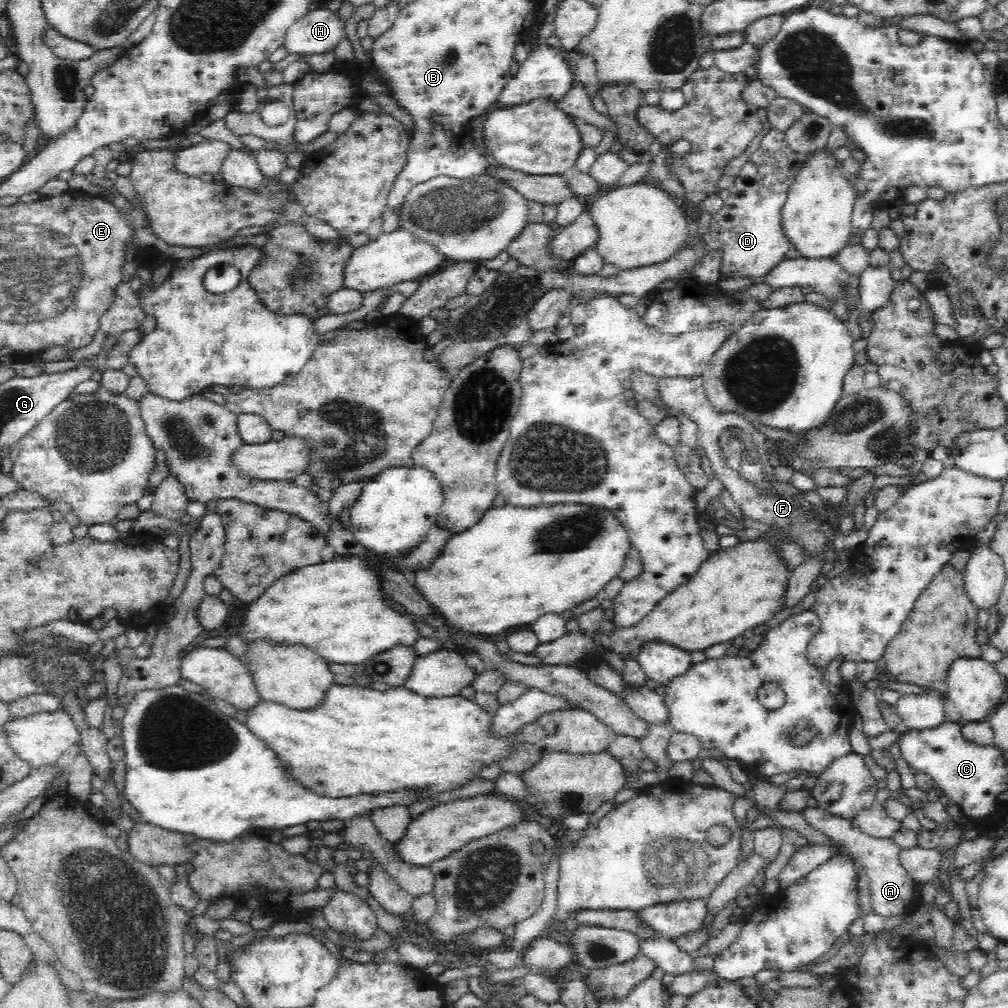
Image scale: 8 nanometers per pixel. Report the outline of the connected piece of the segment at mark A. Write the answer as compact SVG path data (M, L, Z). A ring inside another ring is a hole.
M813 808L804 809L804 816L808 823L824 833L829 838L844 842L846 850L854 857L868 878L868 892L870 892L870 908L884 918L904 915L904 910L910 909L914 900L913 880L907 875L901 862L901 851L892 839L874 839L861 831L852 831L850 822L828 817L826 813L814 811Z

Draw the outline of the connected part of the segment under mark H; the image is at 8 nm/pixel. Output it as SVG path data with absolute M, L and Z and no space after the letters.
M316 9L299 18L288 28L284 48L307 58L332 52L346 38L346 20L338 11Z

